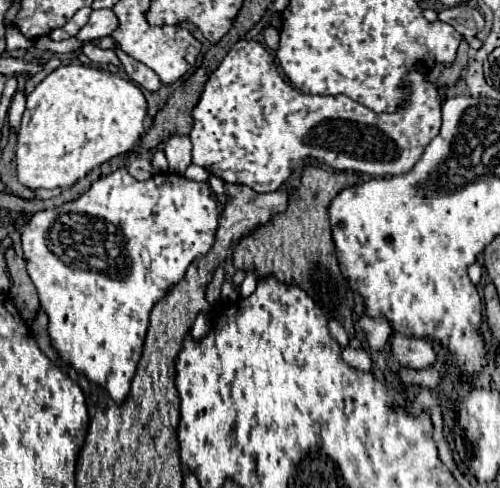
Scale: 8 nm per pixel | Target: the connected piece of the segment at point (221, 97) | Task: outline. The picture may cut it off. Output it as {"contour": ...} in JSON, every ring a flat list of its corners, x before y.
{"contour":[[254,40,236,42,218,70,208,78,206,88,192,110,192,164,202,166,210,174,228,184,244,184,264,194,278,190,284,180,306,160,314,158,334,170,354,170,370,176,400,176,424,154,424,146,440,132,440,96,424,74,410,72,406,76,410,86,410,104,400,112,376,114,352,98,338,96,310,96,296,90,280,76,270,52]]}

